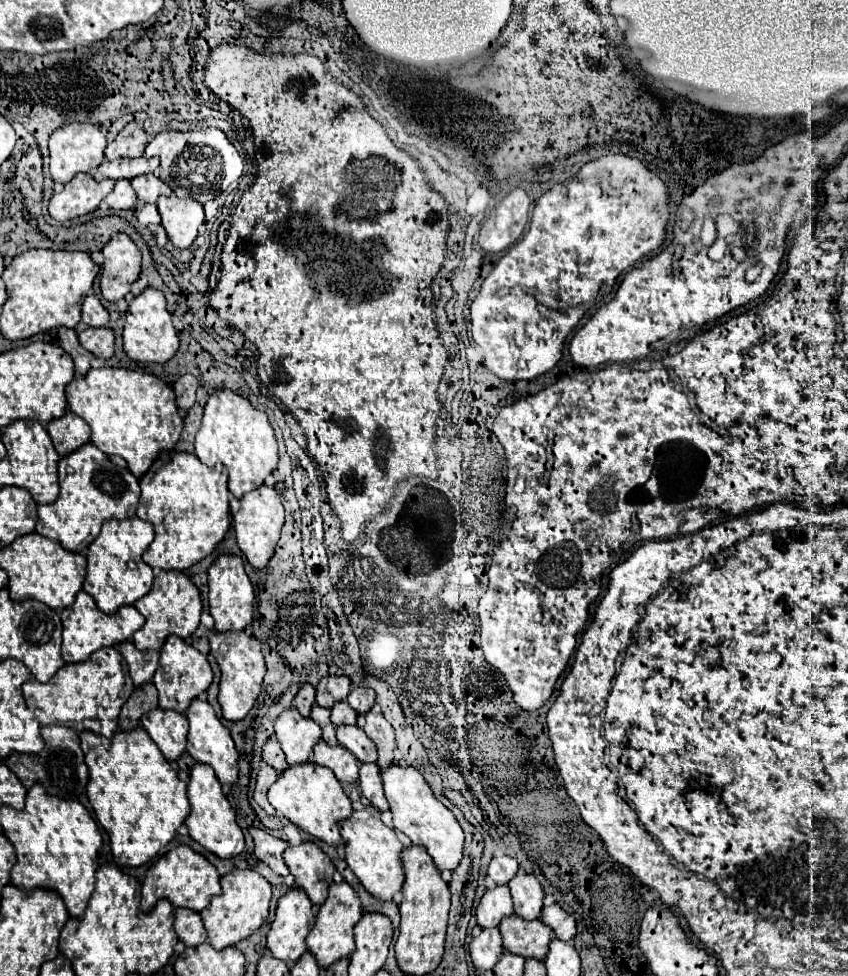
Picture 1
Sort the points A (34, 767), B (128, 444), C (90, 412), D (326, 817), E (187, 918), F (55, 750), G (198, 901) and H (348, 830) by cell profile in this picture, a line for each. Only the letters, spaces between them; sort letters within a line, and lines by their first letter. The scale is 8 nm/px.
A F
B C
D
E
G
H

